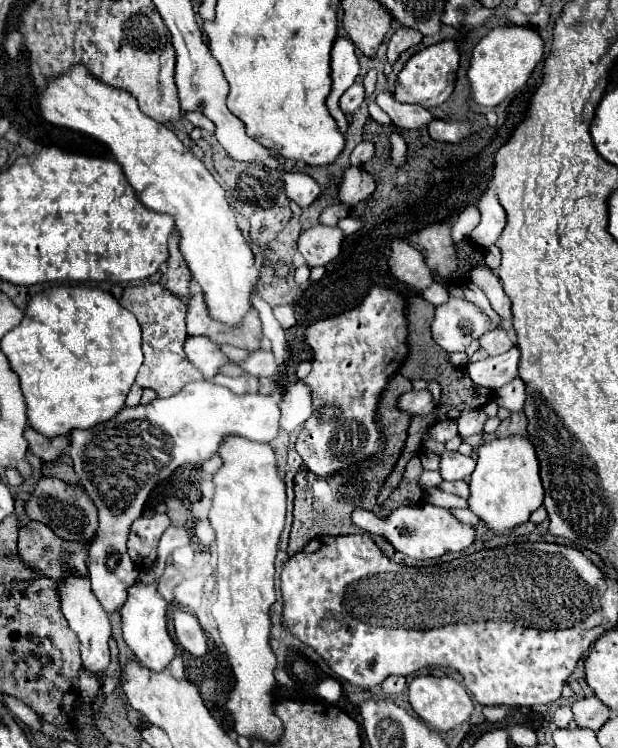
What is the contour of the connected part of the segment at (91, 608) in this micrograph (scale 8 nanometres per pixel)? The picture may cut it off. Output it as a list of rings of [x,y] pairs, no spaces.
[[[69,575],[61,583],[61,611],[69,621],[69,627],[75,631],[81,643],[81,661],[83,669],[101,677],[101,673],[109,667],[109,639],[111,639],[111,623],[97,597],[91,593],[91,585],[87,577]]]

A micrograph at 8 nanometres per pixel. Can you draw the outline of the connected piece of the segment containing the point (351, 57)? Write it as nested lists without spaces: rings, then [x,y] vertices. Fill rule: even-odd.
[[[343,37],[335,39],[333,51],[331,51],[331,65],[333,65],[333,73],[331,73],[333,91],[327,97],[327,107],[337,121],[341,133],[346,136],[348,122],[339,107],[339,97],[341,97],[341,93],[345,93],[345,89],[349,89],[355,83],[355,77],[359,73],[355,45],[351,39],[343,39]]]

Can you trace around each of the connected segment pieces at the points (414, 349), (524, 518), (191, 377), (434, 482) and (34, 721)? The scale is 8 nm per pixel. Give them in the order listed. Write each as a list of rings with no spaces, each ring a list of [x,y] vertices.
[[[409,297],[409,339],[407,339],[407,345],[409,345],[409,355],[405,359],[405,365],[399,369],[399,373],[407,379],[425,379],[425,381],[439,381],[443,391],[441,391],[441,399],[439,399],[439,405],[433,409],[431,415],[427,417],[413,417],[411,419],[411,425],[409,425],[409,437],[407,437],[407,443],[405,443],[405,449],[393,469],[393,473],[387,477],[385,485],[381,487],[381,493],[377,495],[377,501],[379,505],[385,503],[385,499],[391,495],[391,491],[401,483],[403,479],[403,473],[405,473],[405,467],[407,463],[419,455],[421,451],[421,439],[423,439],[423,433],[435,425],[437,421],[445,421],[445,419],[459,419],[463,411],[473,411],[473,409],[481,409],[485,407],[485,403],[489,403],[493,399],[493,395],[481,387],[475,387],[473,381],[469,379],[469,373],[465,373],[465,367],[455,367],[447,353],[431,339],[431,321],[433,321],[433,311],[435,311],[435,305],[431,305],[429,301],[425,301],[423,297]]]
[[[525,437],[489,439],[479,447],[477,467],[469,481],[469,509],[495,533],[509,531],[529,521],[531,513],[543,505],[543,485],[539,477],[539,463],[535,449]]]
[[[141,283],[141,285],[127,287],[123,291],[123,297],[119,299],[119,303],[137,317],[137,321],[143,329],[145,361],[143,361],[137,381],[135,381],[139,387],[153,389],[153,391],[157,391],[159,397],[171,397],[171,395],[179,393],[187,383],[205,379],[187,361],[187,357],[183,353],[183,343],[187,339],[187,331],[185,331],[187,305],[181,299],[177,299],[169,291],[161,289],[159,283]]]
[[[425,471],[425,473],[421,475],[421,487],[423,487],[423,489],[437,487],[437,485],[441,485],[441,481],[443,481],[443,477],[441,477],[439,471]]]
[[[8,695],[3,696],[3,702],[16,718],[30,726],[31,731],[42,732],[41,719],[30,707]]]

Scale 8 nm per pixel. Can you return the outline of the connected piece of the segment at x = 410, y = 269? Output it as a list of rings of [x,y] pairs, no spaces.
[[[393,241],[389,267],[397,279],[413,285],[415,289],[423,291],[433,283],[433,273],[425,261],[425,255],[407,241]]]

